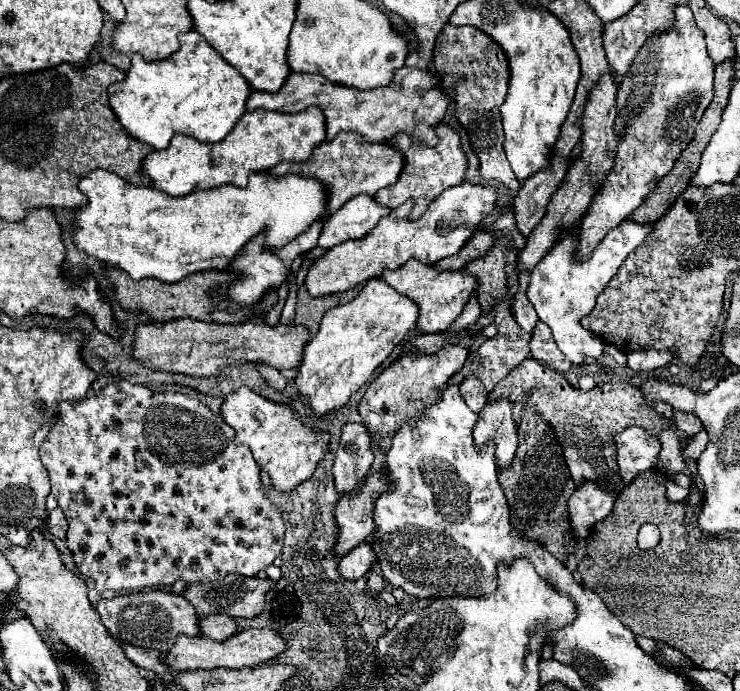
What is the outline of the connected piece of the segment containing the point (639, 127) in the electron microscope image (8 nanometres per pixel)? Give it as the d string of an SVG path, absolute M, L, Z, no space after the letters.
M677 6L675 16L677 16L675 28L647 40L647 44L641 48L639 56L633 60L629 74L621 82L621 88L617 92L617 136L619 136L619 144L617 144L615 164L613 164L611 172L605 176L603 188L597 190L587 214L583 216L583 220L579 224L577 258L587 260L591 256L591 252L597 248L597 244L605 238L605 234L611 228L619 226L637 206L641 206L645 196L675 166L681 152L689 146L705 108L711 104L715 64L707 54L703 32L697 28L693 12L691 12L689 6Z

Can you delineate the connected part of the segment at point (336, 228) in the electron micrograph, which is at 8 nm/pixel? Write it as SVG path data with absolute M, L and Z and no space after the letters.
M359 194L345 202L331 218L323 224L323 232L319 236L321 248L333 248L345 240L367 236L375 224L387 216L391 210L377 204L371 196Z

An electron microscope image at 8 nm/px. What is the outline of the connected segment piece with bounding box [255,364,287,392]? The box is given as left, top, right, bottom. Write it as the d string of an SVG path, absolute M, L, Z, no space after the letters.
M255 364L255 366L257 366L257 370L261 372L261 376L263 376L275 390L279 390L279 392L285 390L287 380L279 374L279 370L275 370L275 368L271 368L271 366L265 366L265 364Z

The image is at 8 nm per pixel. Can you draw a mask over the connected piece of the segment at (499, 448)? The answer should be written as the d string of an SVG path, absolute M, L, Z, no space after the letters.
M507 400L485 404L473 430L473 440L477 448L485 448L485 444L493 442L497 468L509 468L517 448L517 430L511 416L511 406L513 404Z

